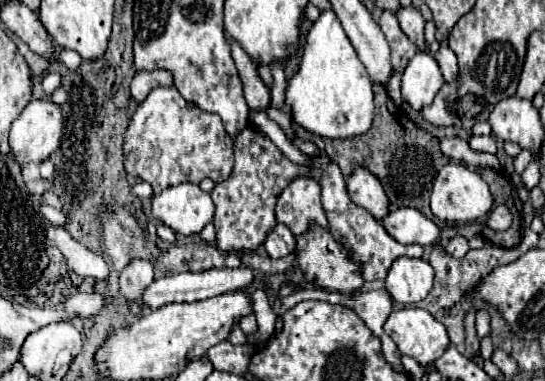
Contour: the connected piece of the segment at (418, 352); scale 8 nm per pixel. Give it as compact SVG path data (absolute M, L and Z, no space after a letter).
M405 307L393 311L383 329L397 343L403 355L413 357L421 365L433 363L449 347L445 325L425 309Z

